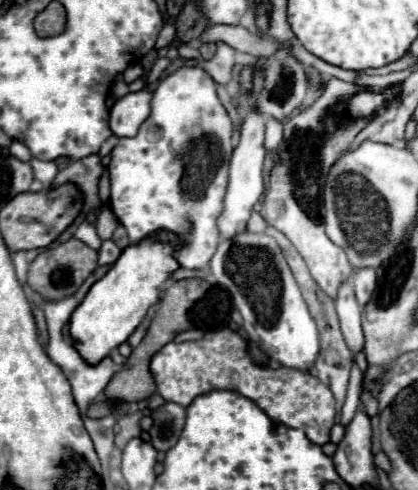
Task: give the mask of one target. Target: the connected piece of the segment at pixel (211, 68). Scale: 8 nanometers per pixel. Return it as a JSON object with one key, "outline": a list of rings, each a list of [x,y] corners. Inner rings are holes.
{"outline":[[[217,43],[215,57],[211,61],[203,61],[201,67],[213,77],[213,81],[217,81],[223,87],[229,87],[229,83],[233,79],[233,75],[231,75],[233,63],[235,63],[235,51],[231,47],[227,47],[225,43]]]}

